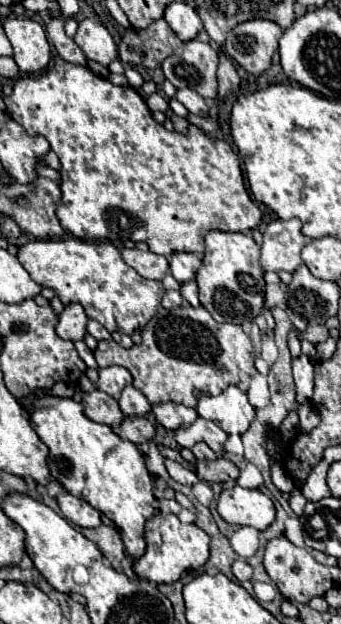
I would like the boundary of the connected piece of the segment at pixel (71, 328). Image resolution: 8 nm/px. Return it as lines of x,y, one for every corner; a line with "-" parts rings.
66,305
64,311
58,315
58,325
56,325
56,335
62,339
82,339
86,333
86,313
82,309
82,305

